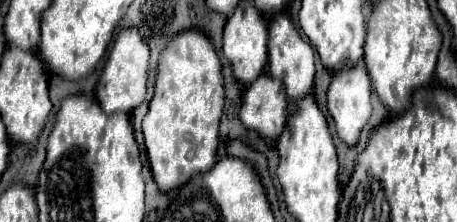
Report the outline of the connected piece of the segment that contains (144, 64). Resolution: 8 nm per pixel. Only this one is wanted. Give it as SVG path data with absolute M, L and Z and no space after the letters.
M136 29L120 31L120 35L116 37L114 47L108 55L104 71L98 79L98 85L96 85L98 103L106 113L110 113L110 115L116 111L132 113L140 103L144 103L146 81L148 81L148 59L150 59L148 45L138 37L138 31Z

